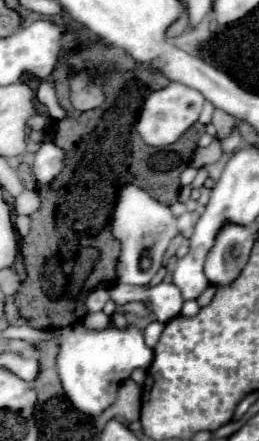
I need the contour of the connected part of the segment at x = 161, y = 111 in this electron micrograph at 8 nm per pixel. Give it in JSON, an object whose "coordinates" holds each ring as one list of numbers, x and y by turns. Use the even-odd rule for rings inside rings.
{"coordinates":[[172,82,164,90,152,92,148,96,148,100,142,108,142,114,136,122,136,130,140,132,140,136,146,144,150,144,150,146,168,146,168,144,176,142,198,120,202,104,204,104,204,96,198,90,188,88,184,84,178,84,178,82]]}

